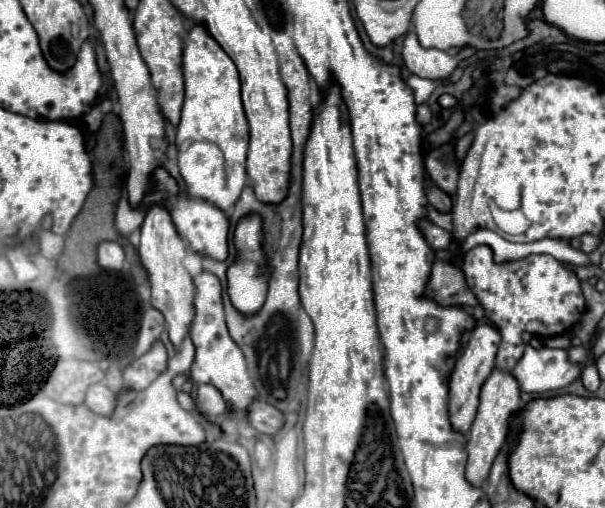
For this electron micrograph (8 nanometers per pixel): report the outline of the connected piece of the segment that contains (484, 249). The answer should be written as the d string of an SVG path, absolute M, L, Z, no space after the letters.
M475 246L463 254L461 270L471 292L485 308L487 318L501 332L501 346L495 358L499 370L511 372L523 354L521 334L529 332L539 338L561 336L569 332L585 312L581 282L573 270L557 262L553 256L535 254L513 262L497 264L489 246Z

